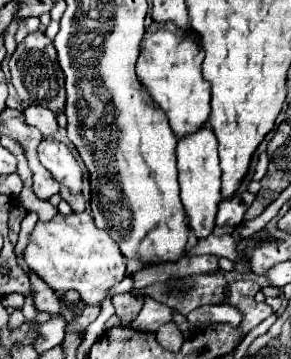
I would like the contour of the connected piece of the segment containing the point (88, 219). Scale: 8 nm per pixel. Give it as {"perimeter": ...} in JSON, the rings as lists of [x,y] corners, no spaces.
{"perimeter":[[[88,211],[66,217],[56,215],[46,223],[38,221],[24,249],[24,261],[42,281],[48,283],[50,289],[58,293],[74,289],[80,293],[86,305],[100,305],[108,287],[120,283],[126,277],[126,259],[120,255],[110,235],[92,223],[92,215]]]}

